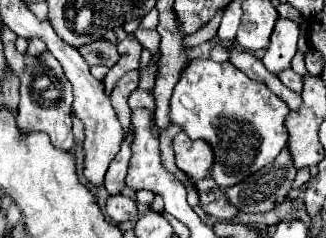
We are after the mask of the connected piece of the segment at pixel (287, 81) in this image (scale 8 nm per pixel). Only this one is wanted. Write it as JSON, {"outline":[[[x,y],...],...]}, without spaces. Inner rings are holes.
{"outline":[[[291,68],[289,70],[285,70],[285,72],[281,72],[279,74],[279,78],[281,78],[281,82],[287,86],[287,88],[291,88],[293,92],[297,92],[297,94],[301,94],[301,86],[303,86],[303,76],[299,76],[299,74],[295,74]]]}

